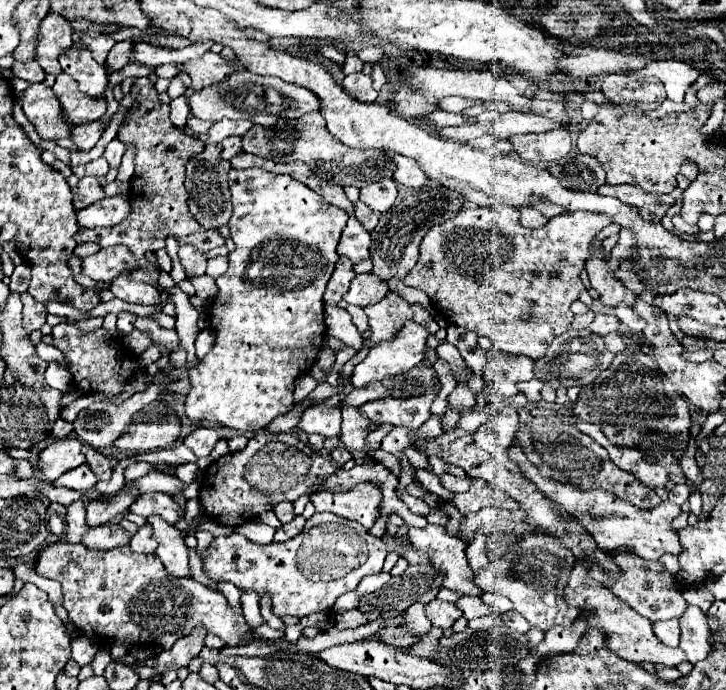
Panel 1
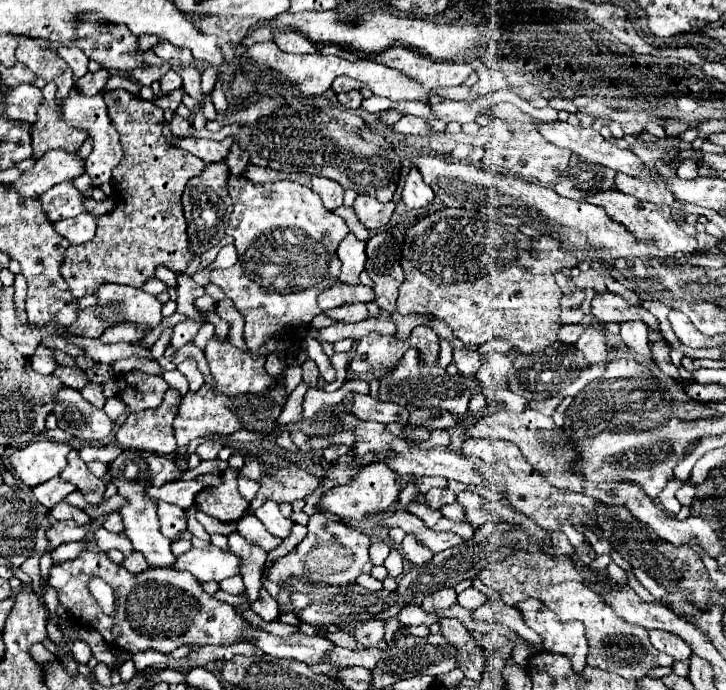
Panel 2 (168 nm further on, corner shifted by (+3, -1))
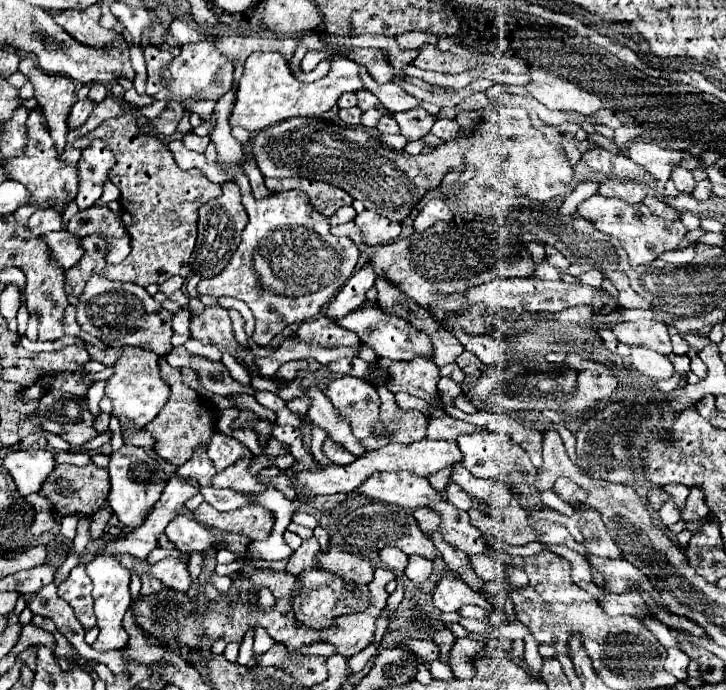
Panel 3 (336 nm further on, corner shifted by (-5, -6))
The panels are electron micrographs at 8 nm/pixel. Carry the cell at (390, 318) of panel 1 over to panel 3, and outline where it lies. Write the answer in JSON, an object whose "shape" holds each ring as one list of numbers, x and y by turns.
{"shape":[[416,357,414,361,390,361,390,359,378,359,378,365,384,373,390,375,390,381,386,383,386,389,392,393,404,391,414,397,420,397,428,403,430,409,442,409,444,405,440,399,436,399,436,383,440,379,438,367,422,357]]}

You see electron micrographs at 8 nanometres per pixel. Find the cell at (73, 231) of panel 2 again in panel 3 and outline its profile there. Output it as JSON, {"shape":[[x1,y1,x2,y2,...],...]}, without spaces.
{"shape":[[56,231,56,233,48,233,42,237,44,243,48,243,50,255,52,259,56,259,56,265,60,269,70,269,72,265,76,265,82,257,82,247,80,247,80,239,70,235,68,231]]}

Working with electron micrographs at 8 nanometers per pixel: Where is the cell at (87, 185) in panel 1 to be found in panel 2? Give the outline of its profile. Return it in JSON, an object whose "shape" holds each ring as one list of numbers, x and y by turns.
{"shape":[[60,182,52,186,48,192,40,196,42,208,48,214,52,222,58,222,62,218,72,218,76,214,86,212,84,208,84,194,76,190,74,182]]}

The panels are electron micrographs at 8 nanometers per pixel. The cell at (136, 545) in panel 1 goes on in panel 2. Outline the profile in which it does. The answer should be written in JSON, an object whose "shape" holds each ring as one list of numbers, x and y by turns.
{"shape":[[132,550,126,558,124,558,124,566,130,570,130,572,142,572,148,568,148,562,144,558,144,554,140,554,138,550]]}

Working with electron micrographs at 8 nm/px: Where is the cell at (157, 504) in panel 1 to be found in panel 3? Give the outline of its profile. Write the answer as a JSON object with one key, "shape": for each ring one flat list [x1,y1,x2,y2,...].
{"shape":[[180,513,174,517,166,527,168,539,176,545,178,551,192,553,192,551,210,551,220,547,220,539,214,531,206,529,198,521,194,521,188,513]]}

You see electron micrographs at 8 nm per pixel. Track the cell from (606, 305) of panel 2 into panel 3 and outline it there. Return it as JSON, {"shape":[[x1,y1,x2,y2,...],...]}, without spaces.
{"shape":[[636,321,622,323,614,327,614,335,620,343,626,345,644,345,660,355,668,355,672,351,672,341,668,335,668,327,662,321]]}

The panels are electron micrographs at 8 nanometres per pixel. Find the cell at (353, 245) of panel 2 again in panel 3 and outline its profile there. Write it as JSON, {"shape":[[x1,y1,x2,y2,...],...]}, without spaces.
{"shape":[[366,265,358,273,354,273,352,279,348,283,344,283,344,287,340,287,340,291,336,291,336,295,328,303,324,317,336,321,336,319,348,315,348,311,354,311,356,307,360,307,360,303,364,303,364,299,366,299,364,293,374,285,374,279,376,279,376,275,370,265]]}

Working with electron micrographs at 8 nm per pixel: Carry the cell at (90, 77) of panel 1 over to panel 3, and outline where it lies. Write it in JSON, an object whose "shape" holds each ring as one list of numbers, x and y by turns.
{"shape":[[96,139,80,157,80,183,76,205,80,211,92,207,102,195,102,183,108,181,108,171,114,165,114,153,106,149,106,143]]}

